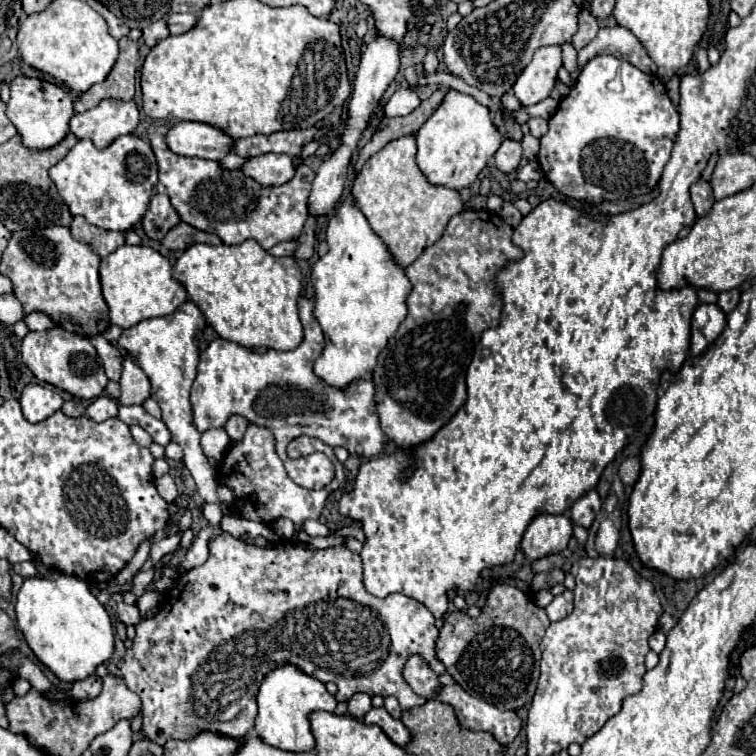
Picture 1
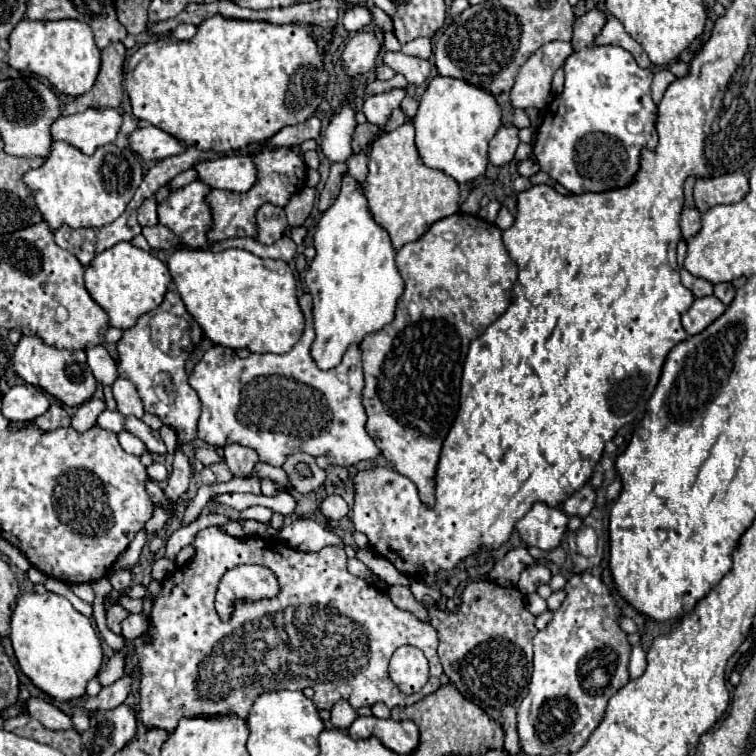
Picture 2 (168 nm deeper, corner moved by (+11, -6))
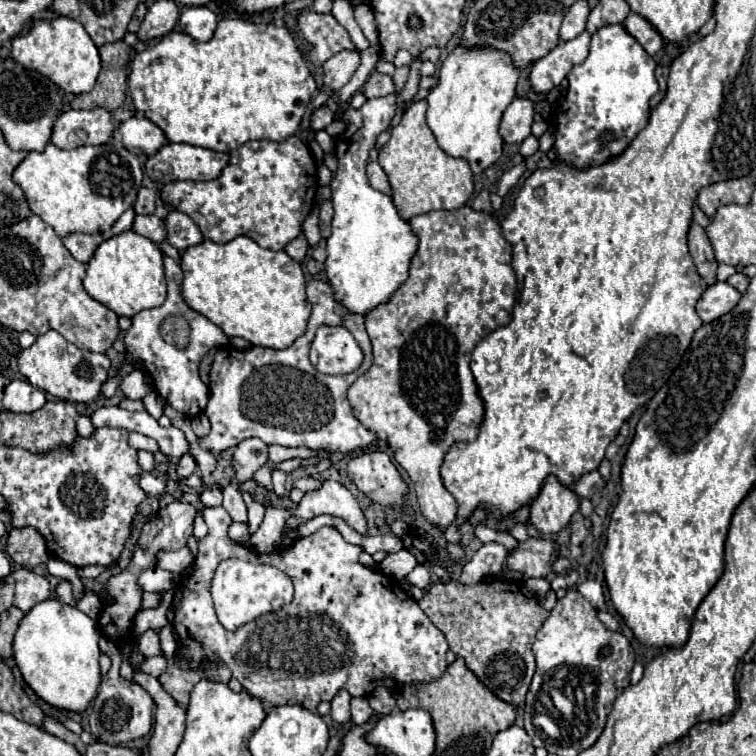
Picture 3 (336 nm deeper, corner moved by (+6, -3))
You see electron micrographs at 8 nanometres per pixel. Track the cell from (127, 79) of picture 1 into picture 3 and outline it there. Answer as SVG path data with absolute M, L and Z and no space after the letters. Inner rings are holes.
M123 40L103 44L99 48L101 56L101 74L97 78L95 88L89 94L75 96L71 102L71 108L75 110L93 110L93 108L105 108L109 112L117 110L125 100L127 90L127 64L129 54Z

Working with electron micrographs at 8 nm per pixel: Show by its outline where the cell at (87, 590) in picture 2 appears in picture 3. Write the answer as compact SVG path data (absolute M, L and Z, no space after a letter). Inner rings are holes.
M101 638L99 648L111 658L113 664L111 664L111 670L107 672L107 676L101 678L99 694L91 704L91 714L89 714L91 736L97 738L99 742L107 742L107 744L127 744L135 738L149 734L151 724L153 724L153 698L149 696L149 692L143 686L139 686L137 682L125 680L119 674L121 654L111 640Z

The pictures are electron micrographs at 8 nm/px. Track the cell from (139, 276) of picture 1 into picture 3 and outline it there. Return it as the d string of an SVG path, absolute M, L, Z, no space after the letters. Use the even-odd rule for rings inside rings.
M129 230L111 236L101 242L91 260L87 262L87 276L83 286L91 298L111 308L117 316L135 316L145 308L155 308L165 302L165 274L163 274L163 254L155 242Z

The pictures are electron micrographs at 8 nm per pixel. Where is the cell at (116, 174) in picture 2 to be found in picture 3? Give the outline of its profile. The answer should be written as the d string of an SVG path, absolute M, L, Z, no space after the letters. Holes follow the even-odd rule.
M119 142L73 150L47 144L43 152L29 152L13 172L13 182L25 192L29 210L53 226L59 238L73 232L97 234L109 230L115 220L133 206L141 178L143 170L137 156Z

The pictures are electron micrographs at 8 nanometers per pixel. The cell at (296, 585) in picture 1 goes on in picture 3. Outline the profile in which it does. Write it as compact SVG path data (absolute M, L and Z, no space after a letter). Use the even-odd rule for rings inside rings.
M223 506L205 508L201 510L201 516L209 528L209 534L207 538L199 540L199 554L195 558L195 566L193 572L181 582L183 596L179 610L173 618L173 630L179 638L181 656L175 654L169 660L167 672L159 676L163 688L177 702L187 702L193 686L205 676L219 682L229 682L235 676L243 684L243 688L247 688L253 696L263 698L269 706L305 704L305 708L313 712L319 702L331 700L339 690L347 690L351 696L369 696L377 686L385 686L397 692L405 684L431 682L445 672L445 652L449 646L443 632L427 618L419 604L403 588L395 584L393 578L359 564L359 554L363 552L363 548L345 542L335 528L323 526L307 538L295 540L295 544L289 548L257 556L255 552L241 544L235 544L227 536L231 516L225 512ZM227 558L249 560L253 564L271 564L283 570L291 578L295 588L293 602L275 614L261 616L255 622L241 626L235 632L225 630L215 616L209 584L219 562ZM205 660L217 660L219 664L217 668L211 668L207 672L195 670Z

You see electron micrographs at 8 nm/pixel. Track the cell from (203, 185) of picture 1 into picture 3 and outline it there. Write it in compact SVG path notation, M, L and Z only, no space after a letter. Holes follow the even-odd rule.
M177 210L169 212L165 226L167 226L167 242L177 250L185 250L187 246L195 246L203 242L203 236L197 224L183 212L177 212Z

